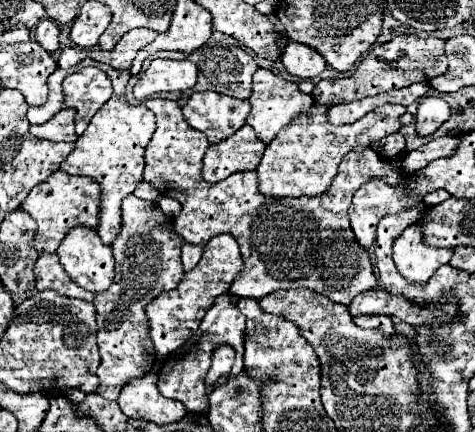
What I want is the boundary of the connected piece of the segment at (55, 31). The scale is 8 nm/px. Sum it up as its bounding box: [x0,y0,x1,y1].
[35,18,59,52]

